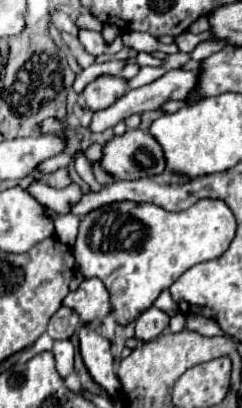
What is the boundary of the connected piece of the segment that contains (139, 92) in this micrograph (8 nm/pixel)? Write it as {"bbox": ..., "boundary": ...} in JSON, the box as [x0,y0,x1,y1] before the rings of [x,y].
{"bbox":[90,71,198,131],"boundary":[[[168,71],[160,79],[156,79],[150,85],[128,89],[114,105],[108,109],[96,111],[90,123],[92,131],[106,131],[108,127],[114,127],[118,121],[124,121],[132,113],[142,113],[150,109],[158,109],[162,103],[176,99],[182,101],[190,95],[190,89],[198,85],[198,71]]]}

